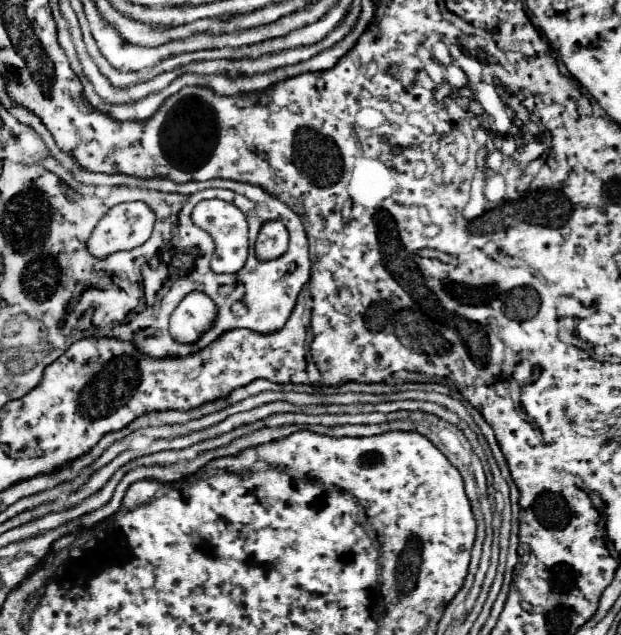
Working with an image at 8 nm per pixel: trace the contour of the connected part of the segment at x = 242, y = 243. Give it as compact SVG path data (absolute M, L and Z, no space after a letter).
M203 200L193 208L193 222L203 228L207 234L211 234L215 242L215 254L211 260L211 270L219 274L235 274L245 266L245 258L249 254L249 232L247 232L247 220L243 212L223 200Z

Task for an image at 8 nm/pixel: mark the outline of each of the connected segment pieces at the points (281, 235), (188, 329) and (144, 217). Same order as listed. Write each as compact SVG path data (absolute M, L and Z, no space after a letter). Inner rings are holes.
M267 222L257 238L255 254L259 260L273 260L285 254L289 234L281 222Z
M203 292L187 294L171 314L169 332L175 342L195 344L217 322L217 304Z
M143 202L117 204L95 226L87 240L87 250L93 258L109 258L115 252L125 252L149 240L155 214Z

